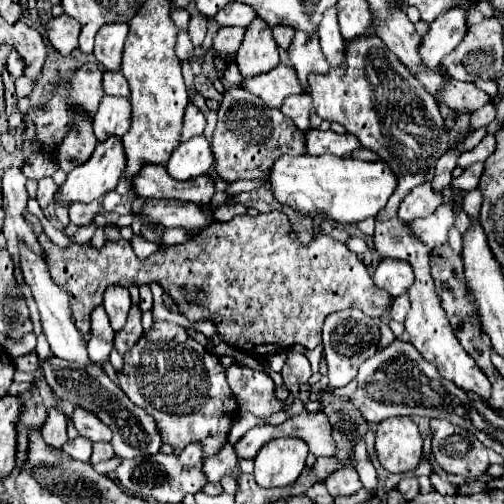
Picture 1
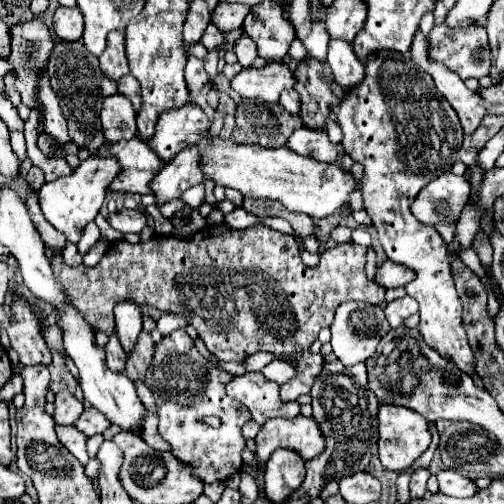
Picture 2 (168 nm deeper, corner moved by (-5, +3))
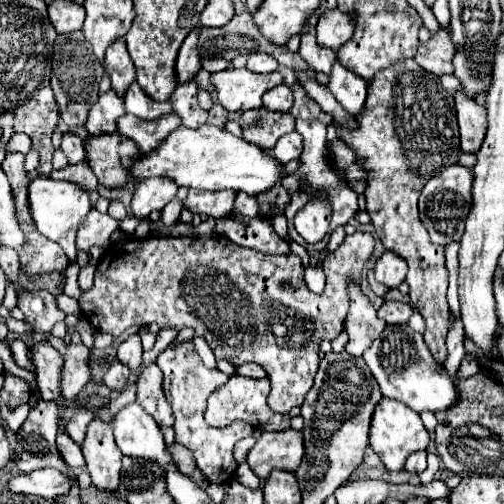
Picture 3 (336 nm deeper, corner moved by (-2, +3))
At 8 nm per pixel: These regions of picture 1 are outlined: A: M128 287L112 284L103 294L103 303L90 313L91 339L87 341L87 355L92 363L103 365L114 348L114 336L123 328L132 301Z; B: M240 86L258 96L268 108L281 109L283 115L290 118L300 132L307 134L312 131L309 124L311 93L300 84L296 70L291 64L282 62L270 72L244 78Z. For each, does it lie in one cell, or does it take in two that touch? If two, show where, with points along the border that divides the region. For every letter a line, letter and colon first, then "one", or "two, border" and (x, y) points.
A: two, border (102, 304), (110, 326), (116, 332)
B: two, border (305, 90), (290, 94), (282, 102), (280, 108)

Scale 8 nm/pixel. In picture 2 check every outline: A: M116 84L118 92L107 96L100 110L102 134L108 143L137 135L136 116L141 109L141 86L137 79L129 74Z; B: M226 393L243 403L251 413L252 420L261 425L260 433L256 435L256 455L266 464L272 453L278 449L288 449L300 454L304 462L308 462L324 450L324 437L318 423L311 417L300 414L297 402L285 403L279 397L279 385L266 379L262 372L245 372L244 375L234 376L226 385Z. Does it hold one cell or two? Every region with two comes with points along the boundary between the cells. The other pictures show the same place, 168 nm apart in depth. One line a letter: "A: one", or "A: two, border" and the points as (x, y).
A: two, border (118, 92), (121, 92), (129, 100), (136, 113)
B: two, border (300, 415), (298, 414), (291, 418), (269, 418), (261, 425)

